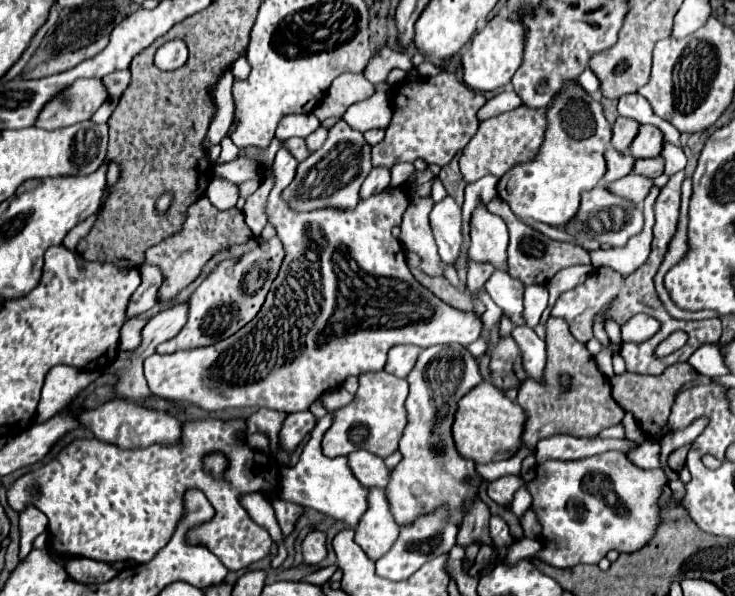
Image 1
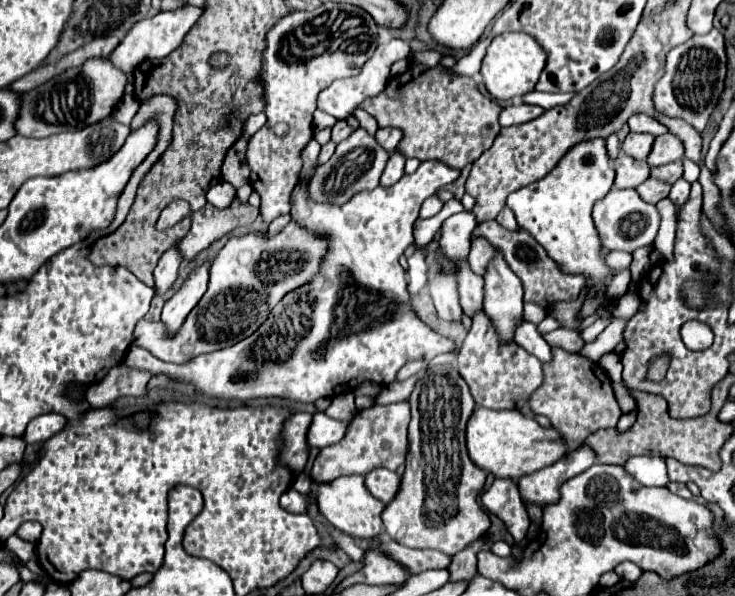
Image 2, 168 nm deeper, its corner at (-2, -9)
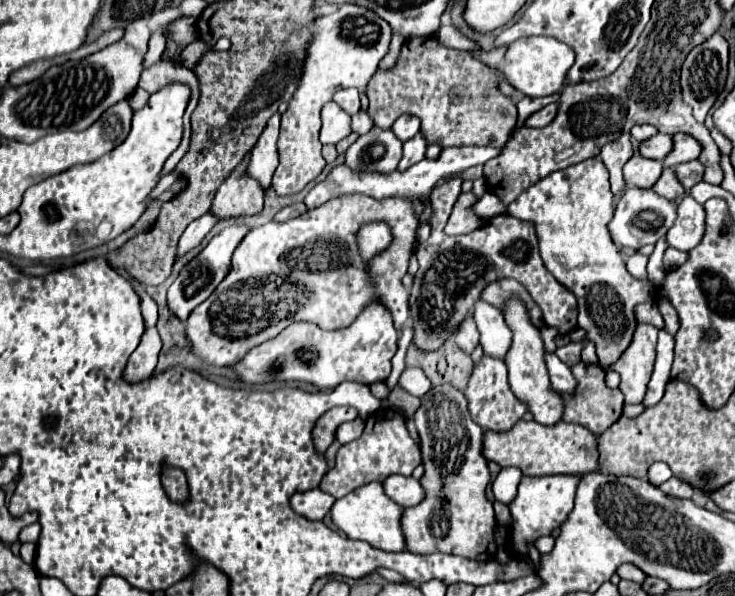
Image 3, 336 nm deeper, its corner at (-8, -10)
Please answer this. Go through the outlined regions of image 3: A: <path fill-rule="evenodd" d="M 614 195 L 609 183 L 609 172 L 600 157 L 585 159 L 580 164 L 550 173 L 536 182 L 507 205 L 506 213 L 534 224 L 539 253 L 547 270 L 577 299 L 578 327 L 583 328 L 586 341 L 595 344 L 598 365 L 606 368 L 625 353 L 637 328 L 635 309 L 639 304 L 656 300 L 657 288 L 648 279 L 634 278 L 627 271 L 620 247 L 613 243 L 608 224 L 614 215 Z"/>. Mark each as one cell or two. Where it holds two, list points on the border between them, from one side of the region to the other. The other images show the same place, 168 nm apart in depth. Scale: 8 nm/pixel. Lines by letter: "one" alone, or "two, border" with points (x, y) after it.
A: one

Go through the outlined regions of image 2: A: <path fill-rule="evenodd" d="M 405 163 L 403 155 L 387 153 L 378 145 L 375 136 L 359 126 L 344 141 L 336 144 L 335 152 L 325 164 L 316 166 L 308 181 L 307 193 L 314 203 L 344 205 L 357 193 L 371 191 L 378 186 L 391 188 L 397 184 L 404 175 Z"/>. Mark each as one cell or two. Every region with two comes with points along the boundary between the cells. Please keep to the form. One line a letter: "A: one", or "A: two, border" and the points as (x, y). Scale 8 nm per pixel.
A: two, border (390, 154), (380, 175), (379, 185)

